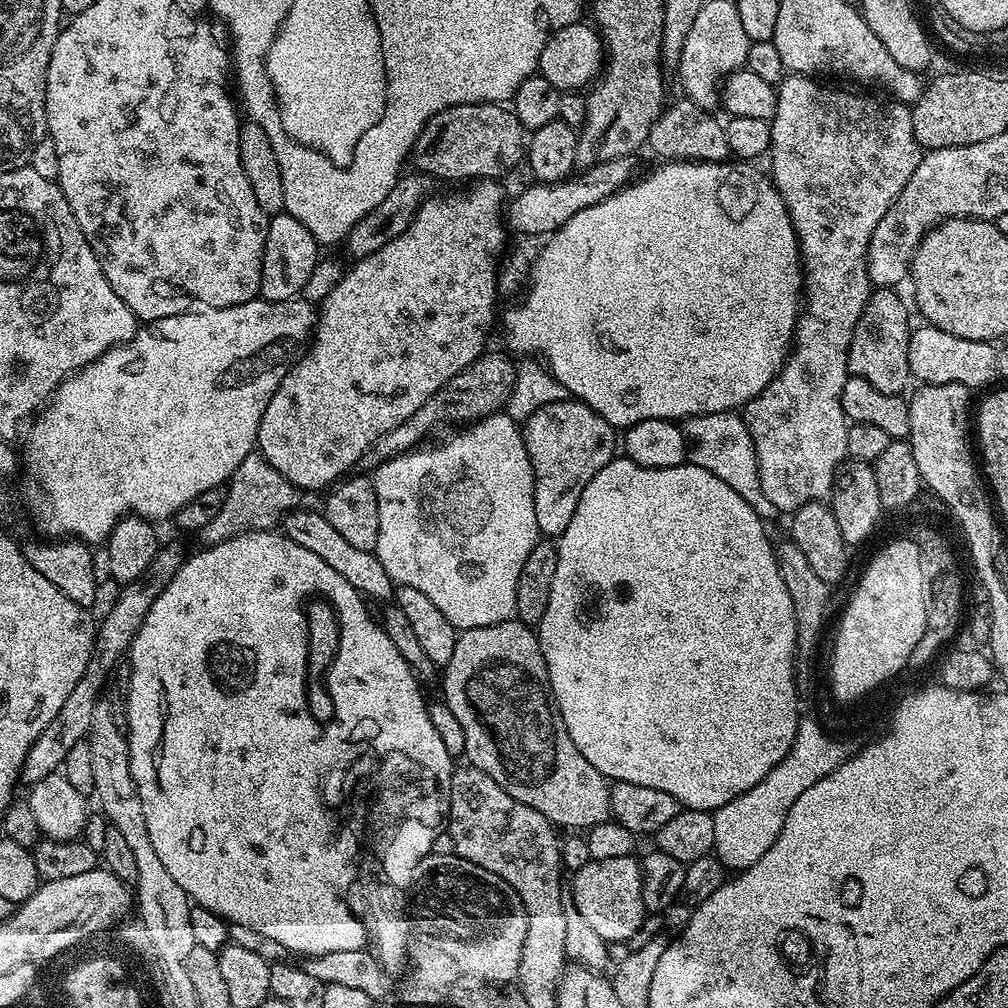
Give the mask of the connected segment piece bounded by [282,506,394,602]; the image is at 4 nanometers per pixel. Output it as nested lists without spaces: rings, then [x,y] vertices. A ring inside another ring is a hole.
[[[301,506],[287,513],[282,521],[282,532],[294,542],[298,542],[298,546],[303,546],[305,550],[318,554],[318,558],[322,558],[326,566],[338,570],[338,574],[342,574],[342,578],[346,578],[346,582],[350,582],[350,586],[354,586],[356,591],[365,597],[373,596],[376,600],[384,600],[383,602],[393,599],[394,582],[390,574],[386,574],[386,566],[382,566],[376,553],[357,550],[350,542],[346,542],[346,538],[342,538],[342,534],[338,534],[338,530],[330,526],[323,511],[311,512],[307,506]]]

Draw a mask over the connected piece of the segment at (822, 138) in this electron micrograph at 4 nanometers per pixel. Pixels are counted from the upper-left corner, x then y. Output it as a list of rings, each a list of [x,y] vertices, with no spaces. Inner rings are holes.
[[[788,74],[783,77],[778,85],[778,107],[774,117],[774,131],[772,133],[772,147],[770,149],[770,161],[772,160],[772,172],[770,179],[780,192],[788,213],[792,219],[792,225],[796,231],[796,239],[800,241],[800,262],[804,273],[804,287],[802,289],[802,311],[796,325],[794,343],[789,351],[788,359],[784,361],[784,367],[766,386],[766,390],[758,393],[750,403],[744,405],[742,415],[744,424],[750,430],[754,450],[758,458],[758,474],[762,482],[762,494],[774,502],[777,513],[791,514],[797,512],[802,506],[806,506],[815,500],[824,502],[832,495],[832,483],[836,467],[844,463],[848,456],[846,450],[846,434],[848,433],[848,415],[842,410],[842,386],[846,386],[849,378],[848,351],[850,350],[850,338],[854,334],[854,326],[858,326],[858,318],[866,306],[870,295],[870,281],[868,279],[868,247],[870,238],[874,234],[874,226],[882,222],[882,214],[890,210],[894,198],[902,194],[906,182],[910,182],[910,174],[918,170],[918,162],[922,155],[920,143],[912,133],[912,109],[907,103],[900,103],[893,98],[879,100],[876,96],[863,96],[860,92],[843,92],[840,88],[831,88],[828,84],[819,84],[819,79],[811,75]]]

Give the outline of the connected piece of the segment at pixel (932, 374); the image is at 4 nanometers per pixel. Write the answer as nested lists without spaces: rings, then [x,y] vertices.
[[[929,324],[915,327],[907,347],[907,357],[912,377],[919,383],[966,385],[970,390],[992,381],[998,368],[995,345],[989,341],[958,338]]]

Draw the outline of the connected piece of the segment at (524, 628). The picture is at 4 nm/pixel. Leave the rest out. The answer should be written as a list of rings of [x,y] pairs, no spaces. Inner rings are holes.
[[[513,618],[510,620],[503,620],[497,624],[491,624],[490,626],[463,629],[463,631],[457,635],[454,655],[450,657],[450,662],[448,664],[443,665],[442,680],[443,676],[444,696],[442,696],[442,700],[443,703],[450,706],[454,718],[458,718],[458,723],[462,726],[462,734],[466,734],[464,756],[471,767],[482,770],[486,774],[490,774],[490,778],[494,778],[494,782],[498,782],[498,786],[502,786],[502,790],[506,790],[506,794],[510,794],[510,798],[518,798],[518,802],[526,802],[526,806],[538,810],[538,814],[545,816],[557,829],[563,830],[563,828],[568,828],[564,830],[587,830],[593,828],[595,824],[603,824],[605,820],[609,819],[609,781],[599,770],[597,770],[597,768],[590,766],[590,762],[581,760],[578,746],[574,746],[574,742],[570,738],[570,734],[566,730],[566,726],[560,717],[560,712],[556,709],[556,700],[552,697],[552,687],[550,686],[550,678],[548,677],[548,663],[542,654],[539,635],[537,635],[529,625],[522,623],[521,620]],[[575,764],[580,767],[580,777],[578,777],[577,780],[575,780],[576,772],[572,769]]]

